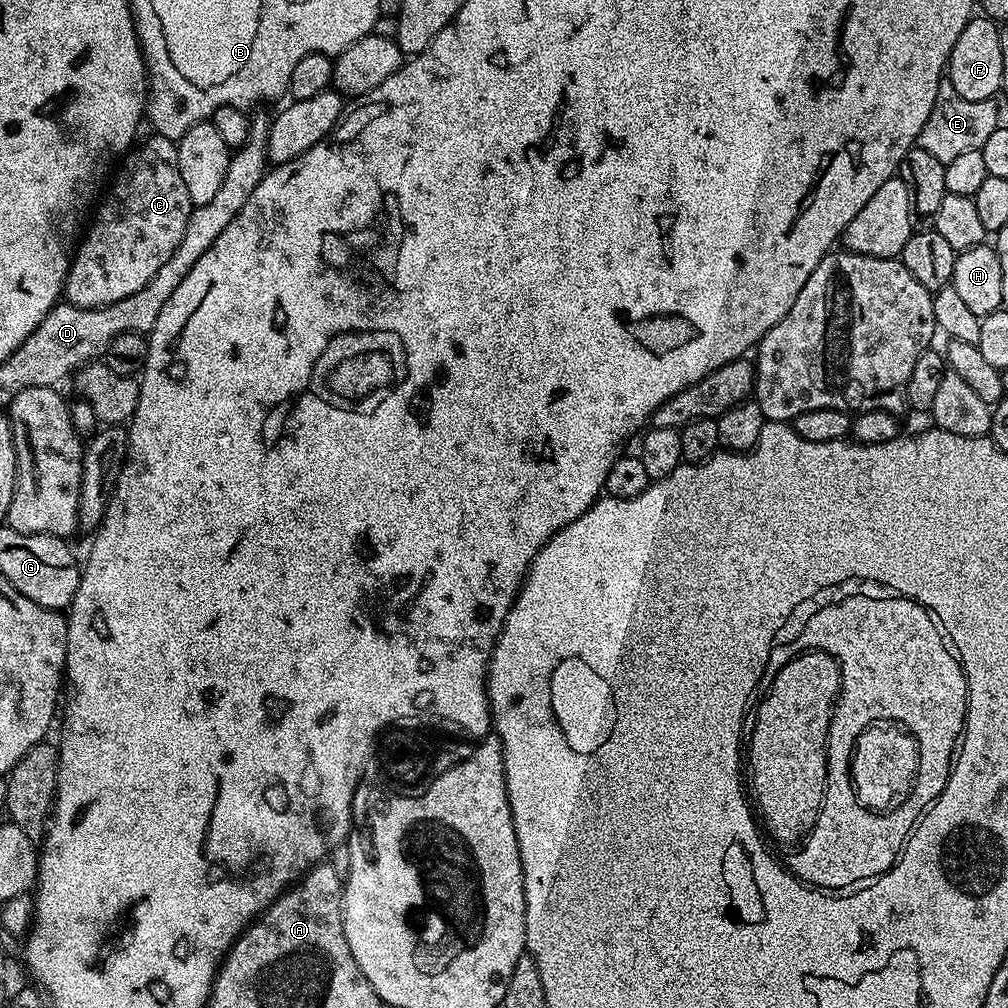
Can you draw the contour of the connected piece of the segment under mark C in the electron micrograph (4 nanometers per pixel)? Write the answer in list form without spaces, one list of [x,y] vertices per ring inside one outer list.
[[[162,135],[141,139],[119,161],[68,266],[63,299],[79,308],[101,308],[138,294],[166,266],[186,234],[194,207],[178,170],[177,141]]]

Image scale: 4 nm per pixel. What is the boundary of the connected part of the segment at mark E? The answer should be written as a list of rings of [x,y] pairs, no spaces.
[[[948,79],[941,80],[934,108],[926,120],[926,125],[923,126],[917,145],[944,163],[953,161],[966,150],[980,148],[1000,126],[998,108],[995,104],[993,99],[972,102],[958,94],[958,90],[955,90],[954,84]]]

